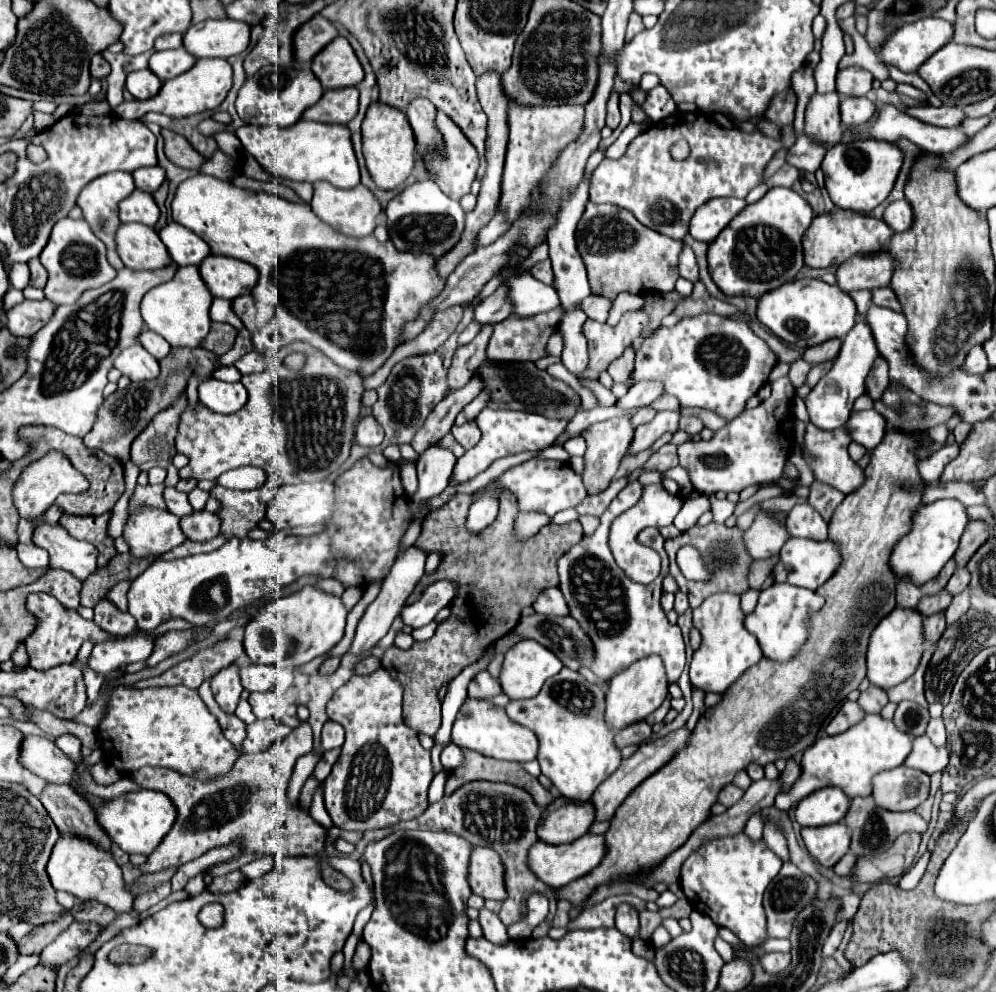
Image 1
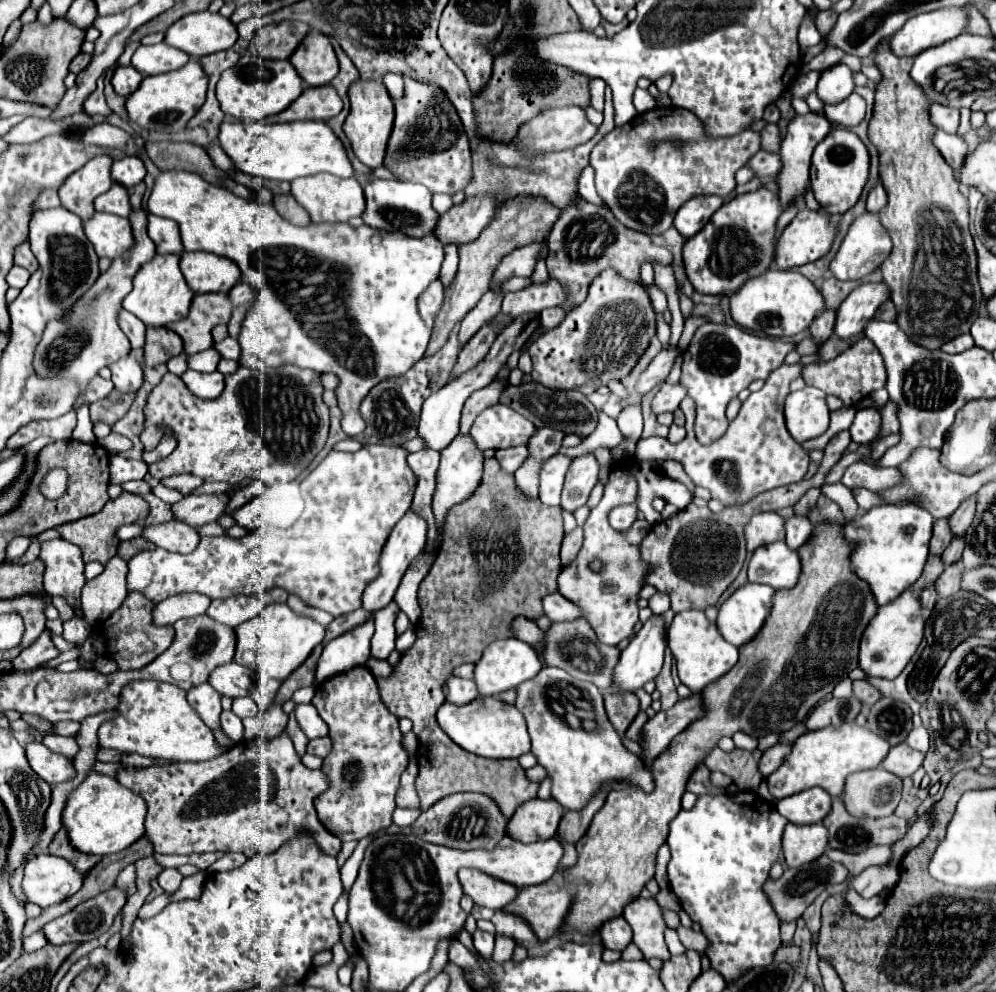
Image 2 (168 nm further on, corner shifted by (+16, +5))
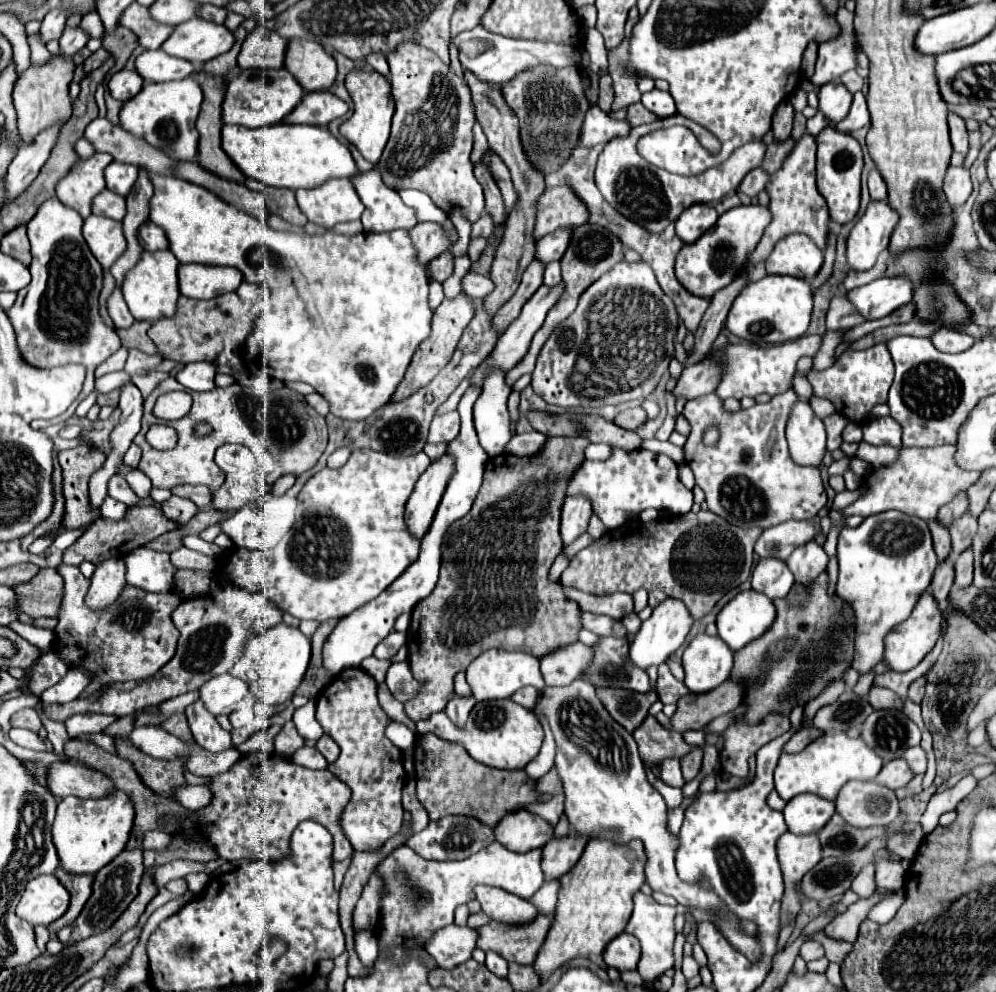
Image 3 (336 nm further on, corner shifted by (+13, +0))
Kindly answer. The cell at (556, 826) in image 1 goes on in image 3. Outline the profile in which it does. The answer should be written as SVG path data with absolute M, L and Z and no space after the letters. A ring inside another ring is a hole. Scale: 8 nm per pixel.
M525 809L505 815L505 819L495 827L495 839L509 851L517 853L541 849L551 837L553 825Z

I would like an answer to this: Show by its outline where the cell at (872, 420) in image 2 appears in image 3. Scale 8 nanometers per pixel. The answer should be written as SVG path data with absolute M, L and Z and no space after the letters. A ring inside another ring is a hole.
M879 417L863 423L863 441L869 445L893 445L901 443L901 427L893 417Z

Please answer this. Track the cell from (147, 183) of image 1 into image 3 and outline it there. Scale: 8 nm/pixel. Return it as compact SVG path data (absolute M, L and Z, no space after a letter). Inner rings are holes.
M113 161L113 163L107 165L107 169L105 169L107 189L111 189L111 191L115 191L115 193L119 193L119 195L125 197L127 191L131 191L133 183L137 181L137 175L139 175L139 167Z

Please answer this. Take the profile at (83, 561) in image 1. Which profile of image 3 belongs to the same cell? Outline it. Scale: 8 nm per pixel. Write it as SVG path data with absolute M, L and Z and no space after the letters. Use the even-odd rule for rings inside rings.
M61 563L57 571L63 577L65 587L59 623L55 627L57 643L53 645L53 651L57 651L69 667L85 667L93 673L93 681L81 693L81 697L95 693L109 683L147 679L175 655L179 631L173 627L171 613L179 605L177 593L149 593L127 585L117 603L113 603L109 609L91 611L83 601L89 579L83 577L79 567Z

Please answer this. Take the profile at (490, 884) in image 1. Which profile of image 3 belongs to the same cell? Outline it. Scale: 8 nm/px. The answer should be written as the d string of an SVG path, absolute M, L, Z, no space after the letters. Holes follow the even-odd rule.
M479 885L475 887L475 897L481 903L481 909L493 919L501 923L529 923L535 919L537 909L531 901L515 897L497 887Z

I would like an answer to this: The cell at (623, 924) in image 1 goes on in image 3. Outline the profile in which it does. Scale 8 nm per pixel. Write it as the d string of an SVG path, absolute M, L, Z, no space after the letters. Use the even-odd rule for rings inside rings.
M621 933L607 945L607 949L603 953L603 959L609 967L625 971L625 969L635 969L637 967L639 953L641 953L639 941L633 935Z

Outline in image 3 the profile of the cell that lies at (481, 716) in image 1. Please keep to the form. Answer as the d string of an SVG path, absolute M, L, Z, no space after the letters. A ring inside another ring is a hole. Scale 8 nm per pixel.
M511 699L477 703L471 709L471 715L463 727L451 725L451 719L447 719L447 715L441 711L441 713L431 715L427 721L416 722L415 729L417 733L429 731L445 741L459 743L479 763L485 763L497 769L523 769L539 753L541 743L543 743L543 727L537 721L535 713L513 703Z

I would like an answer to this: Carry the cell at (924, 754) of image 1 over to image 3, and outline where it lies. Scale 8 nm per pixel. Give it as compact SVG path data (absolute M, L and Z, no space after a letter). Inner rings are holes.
M893 759L887 765L883 765L883 769L875 777L875 781L889 787L889 789L899 789L899 787L905 787L913 777L915 775L909 769L905 759Z

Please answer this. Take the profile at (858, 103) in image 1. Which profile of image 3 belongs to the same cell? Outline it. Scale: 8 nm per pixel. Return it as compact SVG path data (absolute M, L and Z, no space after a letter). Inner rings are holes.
M855 93L849 115L843 121L835 123L835 129L843 131L843 133L851 133L851 131L857 131L857 129L865 127L867 123L869 123L869 111L867 111L865 95L863 93Z

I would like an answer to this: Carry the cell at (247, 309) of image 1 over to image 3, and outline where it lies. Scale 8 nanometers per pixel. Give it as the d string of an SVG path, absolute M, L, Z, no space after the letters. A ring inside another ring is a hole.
M243 281L235 293L237 293L243 301L257 301L257 299L259 299L259 295L261 295L261 287L259 287L259 285L251 285L251 283Z

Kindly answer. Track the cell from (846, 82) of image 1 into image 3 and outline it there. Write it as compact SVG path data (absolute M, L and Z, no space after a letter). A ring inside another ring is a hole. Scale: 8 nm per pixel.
M831 81L819 87L819 111L833 123L847 117L853 95L847 91L847 87L841 81Z

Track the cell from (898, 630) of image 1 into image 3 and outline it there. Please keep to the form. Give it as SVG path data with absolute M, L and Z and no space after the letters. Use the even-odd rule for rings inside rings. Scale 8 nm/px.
M925 591L925 593L919 597L919 601L917 601L915 609L911 611L911 615L909 615L903 623L895 625L895 627L887 633L887 637L885 637L883 663L885 663L891 671L899 671L899 673L909 671L909 669L913 669L915 665L919 665L921 659L933 649L933 645L935 645L935 641L939 639L939 635L941 635L941 611L937 609L937 603L935 603L935 599L931 597L931 593Z

